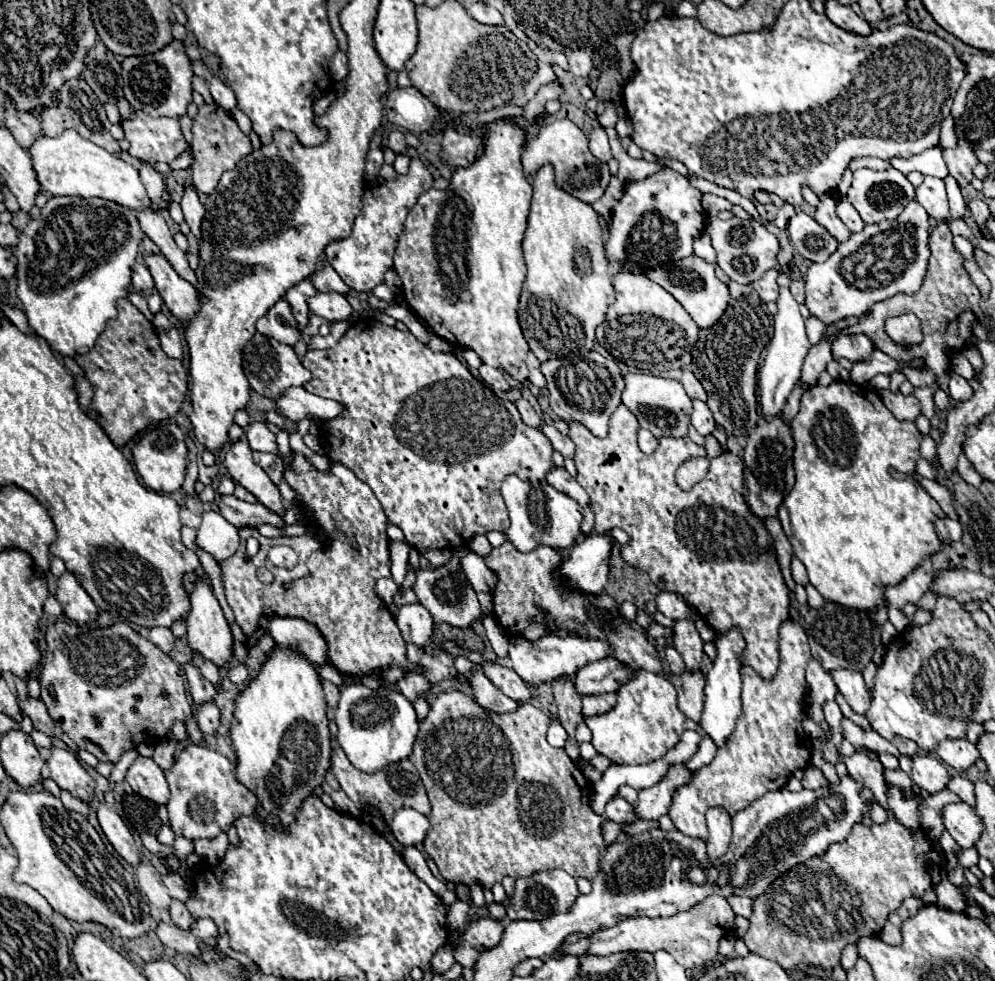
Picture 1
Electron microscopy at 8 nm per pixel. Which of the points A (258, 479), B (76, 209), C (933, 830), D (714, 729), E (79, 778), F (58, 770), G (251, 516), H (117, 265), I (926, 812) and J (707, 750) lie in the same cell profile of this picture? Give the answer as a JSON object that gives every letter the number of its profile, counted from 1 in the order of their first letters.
{"A":1,"B":2,"C":3,"D":4,"E":5,"F":5,"G":6,"H":2,"I":3,"J":7}

